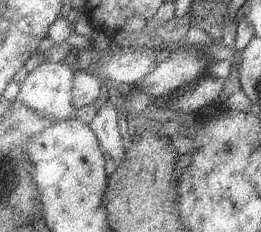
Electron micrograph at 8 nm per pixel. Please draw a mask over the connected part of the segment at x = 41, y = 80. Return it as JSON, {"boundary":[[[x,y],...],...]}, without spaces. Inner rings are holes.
{"boundary":[[[43,62],[33,72],[30,72],[27,78],[20,86],[20,94],[17,96],[19,104],[31,108],[36,114],[50,115],[50,121],[60,122],[68,119],[76,119],[76,110],[74,106],[74,87],[76,75],[75,68],[66,65],[66,63],[46,63]]]}

